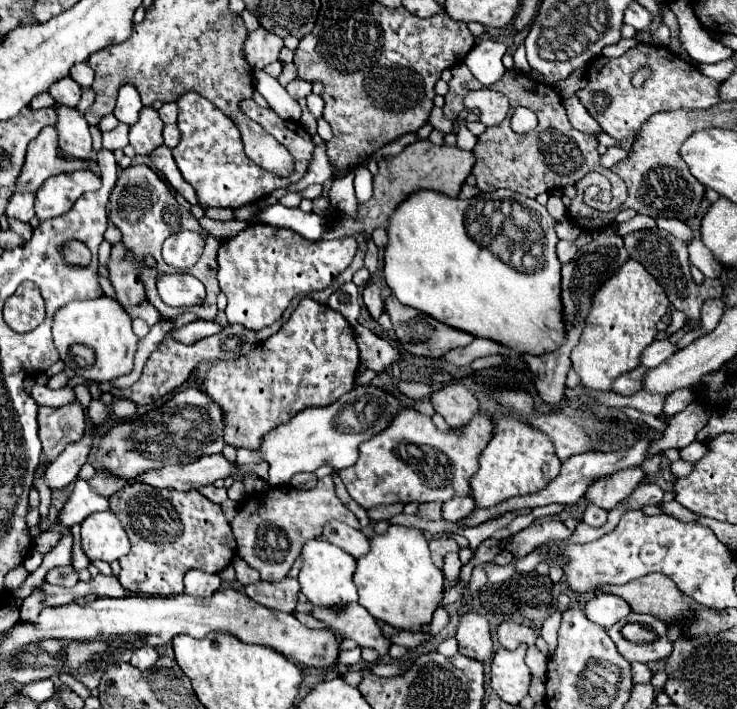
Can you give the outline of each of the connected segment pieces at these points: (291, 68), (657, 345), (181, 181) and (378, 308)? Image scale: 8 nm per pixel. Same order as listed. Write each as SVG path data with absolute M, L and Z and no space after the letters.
M293 62L284 63L282 73L278 77L279 83L285 87L289 82L297 78L297 68Z
M657 340L657 342L653 342L649 348L645 348L643 358L641 358L641 366L645 366L645 368L647 368L647 366L649 366L649 368L659 366L663 360L671 358L671 354L673 354L675 350L679 350L679 348L677 348L677 342Z
M163 144L163 146L159 146L159 148L151 154L151 158L153 158L153 168L157 168L159 172L163 172L165 178L169 180L169 184L171 184L189 204L199 206L197 194L195 194L193 186L189 186L189 182L185 182L185 178L181 176L179 168L177 168L173 156L171 156L171 148Z
M369 282L365 286L365 290L363 290L363 302L369 308L369 312L371 312L373 318L379 318L383 314L383 310L385 310L383 296L381 296L381 288L375 282Z

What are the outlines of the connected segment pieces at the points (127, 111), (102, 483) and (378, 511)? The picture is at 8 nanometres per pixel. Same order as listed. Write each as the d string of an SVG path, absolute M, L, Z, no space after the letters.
M125 84L121 90L119 90L119 96L117 96L117 106L115 106L115 118L119 122L125 122L125 124L135 124L137 122L137 116L139 116L139 110L143 108L141 104L141 98L137 94L137 90L131 86L131 84Z
M97 472L95 478L89 480L89 484L103 496L109 496L109 494L115 494L117 490L121 490L125 486L125 482L117 482L117 478L111 478L109 474L105 472Z
M395 503L391 505L383 505L367 510L367 514L371 523L381 520L389 520L396 514L402 513L404 505L401 503Z

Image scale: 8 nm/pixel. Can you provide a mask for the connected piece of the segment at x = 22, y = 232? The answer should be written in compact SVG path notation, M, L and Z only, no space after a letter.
M7 218L8 223L10 225L10 228L19 234L21 238L23 238L23 242L28 242L31 239L31 236L33 234L33 229L31 228L30 224L23 223L17 219L14 218Z

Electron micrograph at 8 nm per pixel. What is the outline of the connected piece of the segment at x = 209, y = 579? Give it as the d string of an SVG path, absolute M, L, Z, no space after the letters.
M189 570L185 574L185 594L207 598L221 588L219 574L205 574L203 570Z

